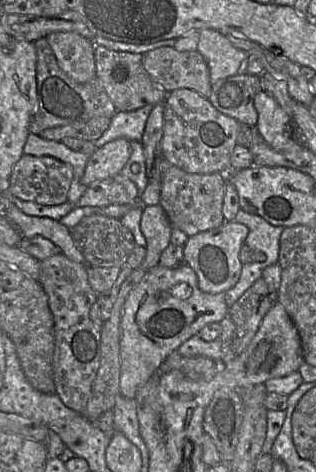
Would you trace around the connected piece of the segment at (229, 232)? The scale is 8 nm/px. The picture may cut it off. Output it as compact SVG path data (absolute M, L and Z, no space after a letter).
M227 221L217 228L189 236L183 246L184 258L186 264L196 272L198 286L203 292L211 294L226 292L237 283L242 270L239 252L248 233L246 225Z

